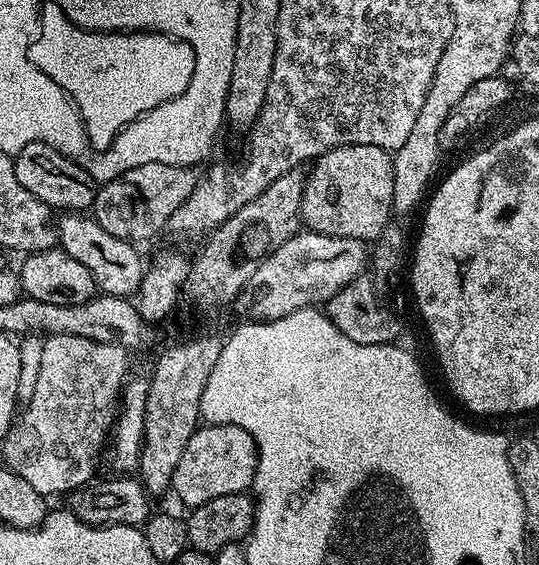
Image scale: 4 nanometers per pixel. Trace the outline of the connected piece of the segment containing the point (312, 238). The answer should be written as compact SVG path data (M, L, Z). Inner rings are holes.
M311 231L295 233L254 271L246 286L248 314L252 319L273 321L299 309L323 306L354 278L365 272L370 249L365 242L349 237L322 235Z

